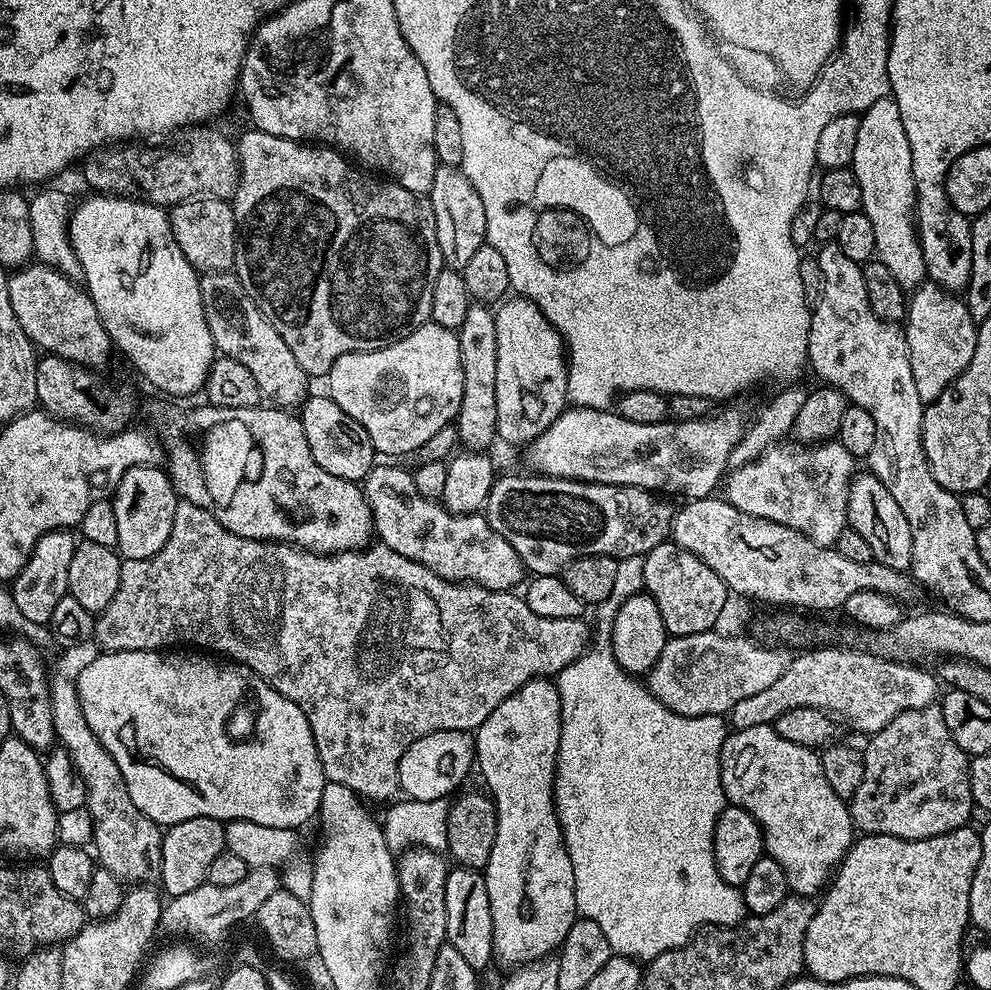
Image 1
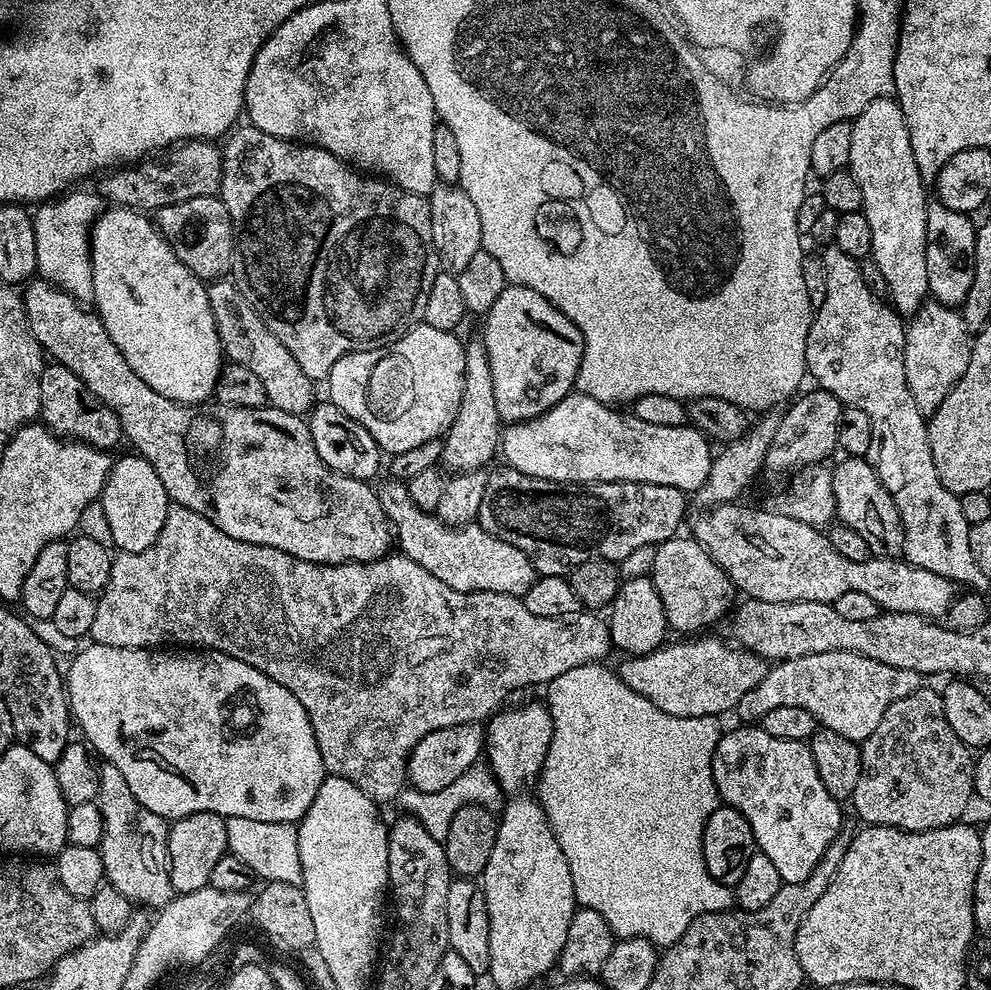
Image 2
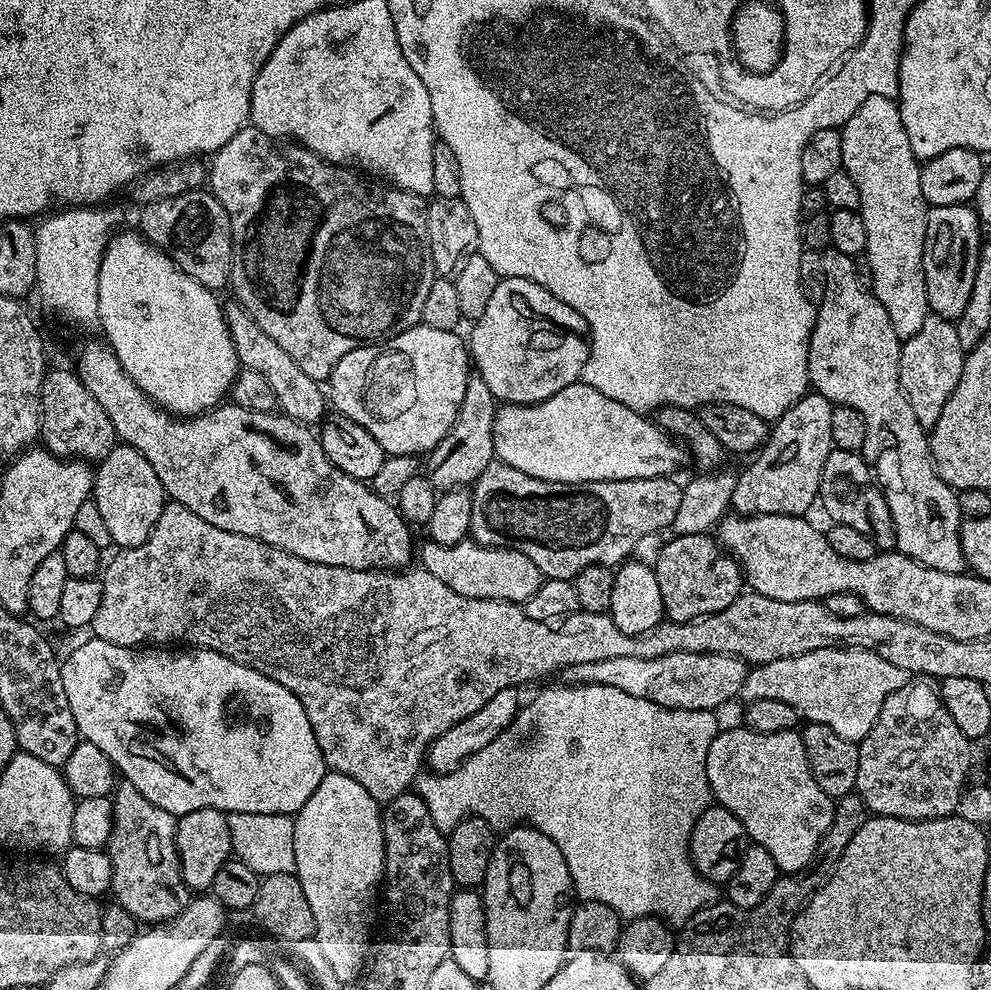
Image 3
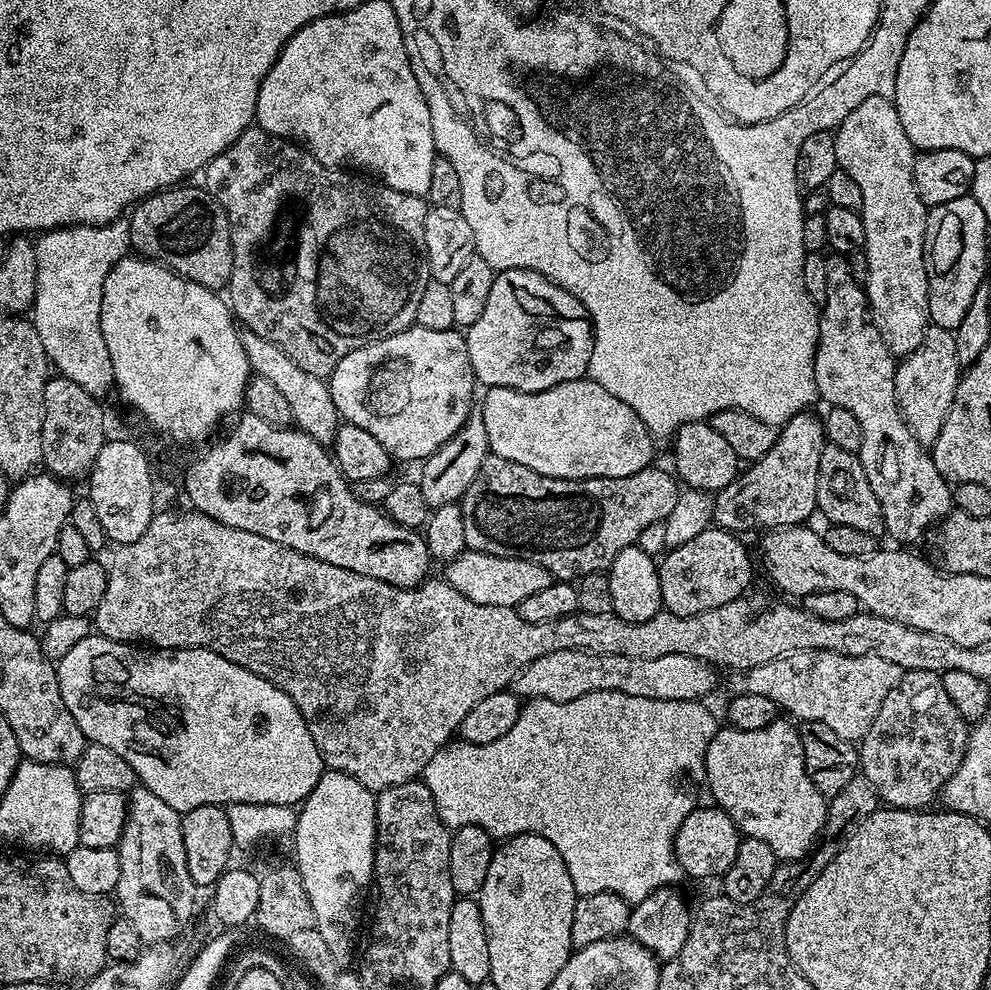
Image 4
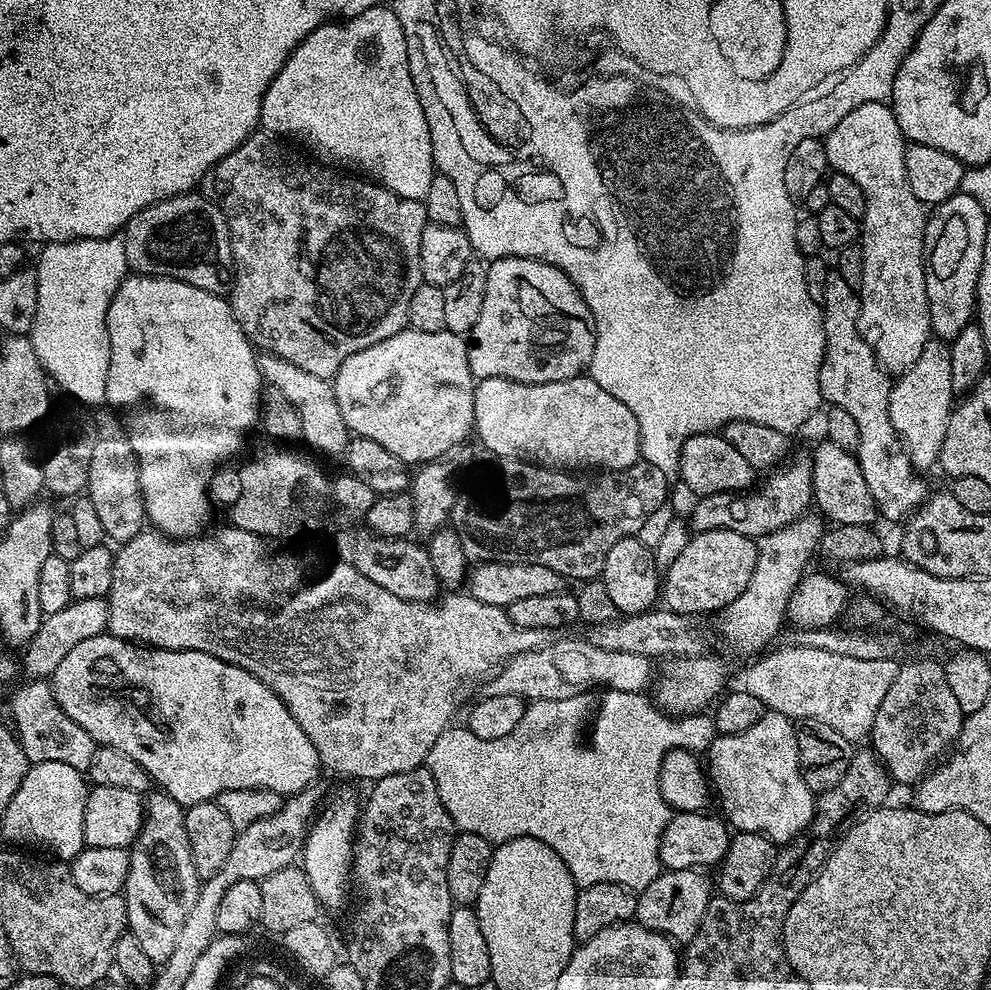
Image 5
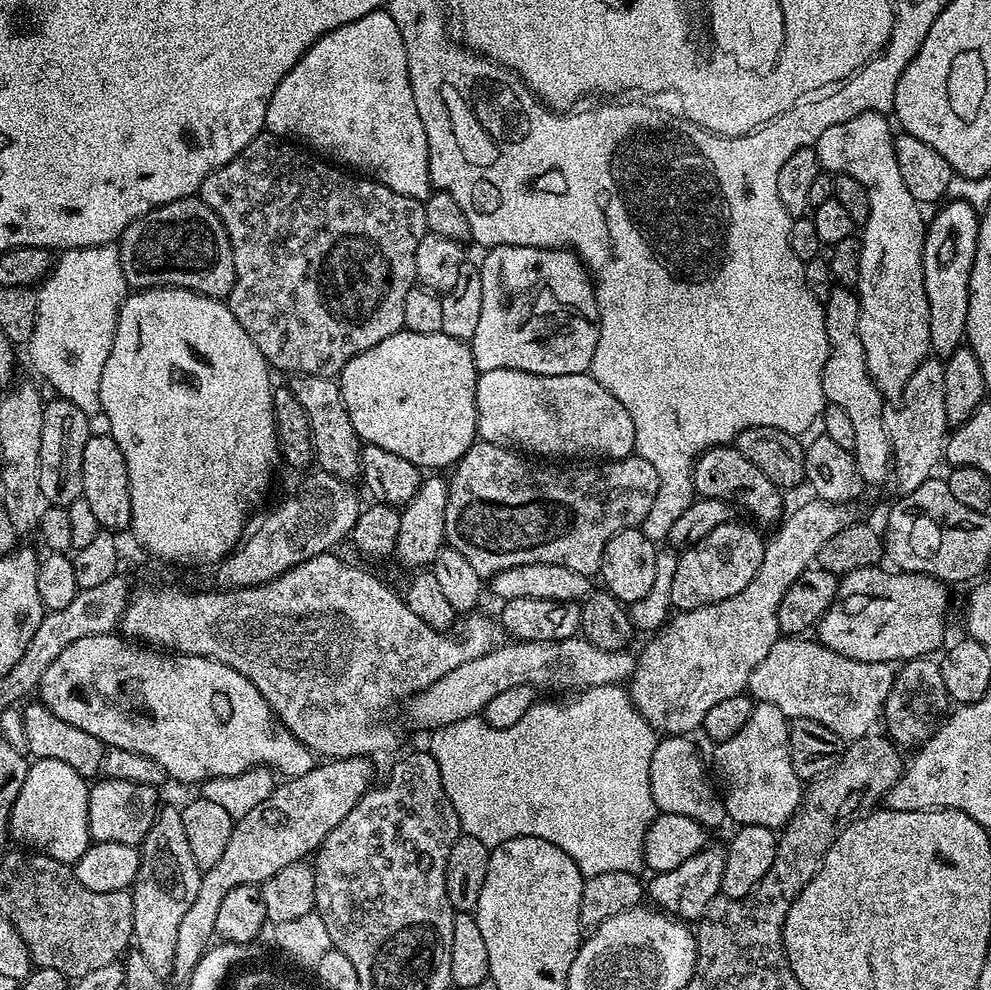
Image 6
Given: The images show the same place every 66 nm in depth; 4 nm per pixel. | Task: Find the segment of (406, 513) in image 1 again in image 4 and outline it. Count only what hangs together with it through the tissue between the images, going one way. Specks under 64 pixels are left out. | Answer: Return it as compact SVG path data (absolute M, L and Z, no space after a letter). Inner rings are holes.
M466 550L458 558L447 561L443 568L442 576L449 586L458 590L458 594L470 598L470 602L478 602L481 606L515 608L522 602L522 598L530 598L530 594L546 590L546 586L554 582L550 570L546 570L546 566L538 566L538 562L471 550Z

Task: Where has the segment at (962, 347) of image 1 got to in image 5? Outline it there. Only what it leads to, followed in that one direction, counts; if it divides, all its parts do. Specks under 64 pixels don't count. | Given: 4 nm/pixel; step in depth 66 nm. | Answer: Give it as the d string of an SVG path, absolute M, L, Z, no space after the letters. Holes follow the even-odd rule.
M933 338L922 350L918 362L914 362L914 366L910 366L910 370L895 377L890 394L890 422L894 422L894 430L902 434L904 449L908 451L913 469L924 470L920 468L935 469L937 467L942 450L942 438L946 438L946 426L950 422L953 407L954 393L950 382L950 350L945 341Z

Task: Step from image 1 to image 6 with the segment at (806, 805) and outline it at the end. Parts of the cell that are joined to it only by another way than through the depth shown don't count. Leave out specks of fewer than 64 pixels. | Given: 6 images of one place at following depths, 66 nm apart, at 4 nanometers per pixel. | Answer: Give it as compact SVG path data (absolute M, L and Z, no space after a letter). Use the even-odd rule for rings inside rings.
M757 703L750 714L750 722L726 742L715 745L712 760L720 775L719 787L725 788L722 799L727 819L733 825L766 826L783 829L800 809L802 781L794 772L790 754L790 717L782 714L778 706Z

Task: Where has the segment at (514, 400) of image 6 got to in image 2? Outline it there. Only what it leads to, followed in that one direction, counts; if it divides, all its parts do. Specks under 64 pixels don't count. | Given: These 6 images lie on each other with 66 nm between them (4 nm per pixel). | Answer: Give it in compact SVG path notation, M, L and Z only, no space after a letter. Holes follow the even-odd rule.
M575 390L568 393L566 398L562 398L562 402L558 402L550 410L546 410L537 416L535 420L521 420L512 422L503 429L500 438L500 452L505 456L507 467L517 468L522 474L533 476L539 480L553 480L559 484L609 484L610 482L638 482L639 484L653 484L654 486L674 486L678 490L682 490L685 494L695 494L702 482L706 482L706 478L710 474L710 466L714 459L714 448L704 433L698 431L691 426L683 426L675 428L674 426L654 426L653 423L642 422L642 419L633 415L631 411L621 410L616 406L609 406L598 402L592 396L587 396Z

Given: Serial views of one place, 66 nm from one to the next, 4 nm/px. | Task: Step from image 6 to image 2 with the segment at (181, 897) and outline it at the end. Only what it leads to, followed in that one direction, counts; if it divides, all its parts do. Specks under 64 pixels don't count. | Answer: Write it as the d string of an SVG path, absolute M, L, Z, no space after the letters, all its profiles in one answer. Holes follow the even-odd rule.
M104 762L99 765L99 769L98 803L104 823L99 849L107 883L122 890L122 894L126 894L133 905L152 908L151 910L164 908L174 895L168 853L169 821L146 810L146 806L142 806L142 802L134 798L130 786L126 786L126 778L122 778L118 771L118 766Z

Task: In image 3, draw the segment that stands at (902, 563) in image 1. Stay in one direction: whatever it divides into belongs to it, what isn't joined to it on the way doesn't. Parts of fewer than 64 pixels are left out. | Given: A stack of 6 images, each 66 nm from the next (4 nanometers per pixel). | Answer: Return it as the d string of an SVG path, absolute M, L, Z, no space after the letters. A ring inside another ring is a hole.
M833 447L830 458L826 458L826 466L822 466L818 504L824 507L832 524L851 526L866 534L876 543L877 549L895 549L896 531L890 518L890 506L886 506L884 492L874 479L869 461L861 453Z

